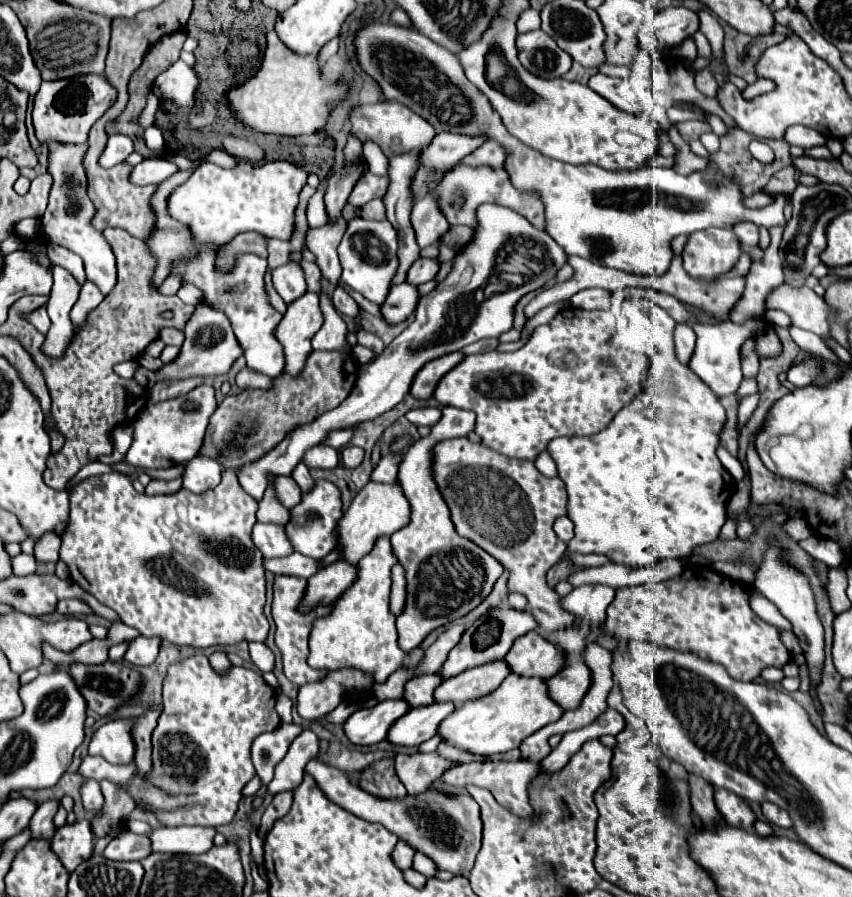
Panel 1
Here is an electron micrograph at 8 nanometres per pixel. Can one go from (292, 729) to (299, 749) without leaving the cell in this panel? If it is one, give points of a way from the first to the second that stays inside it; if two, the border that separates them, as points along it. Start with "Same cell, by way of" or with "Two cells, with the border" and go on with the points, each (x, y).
Two cells, with the border (266, 786), (272, 781), (275, 767), (284, 759), (292, 740), (303, 729)

